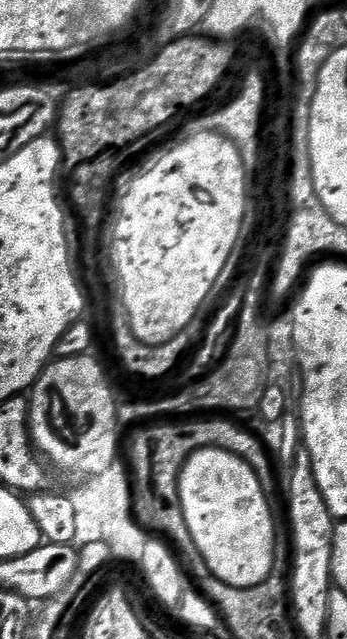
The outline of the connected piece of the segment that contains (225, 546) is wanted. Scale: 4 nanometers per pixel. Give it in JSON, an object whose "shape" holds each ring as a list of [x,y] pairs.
{"shape":[[[218,446],[202,447],[186,459],[189,460],[177,483],[177,495],[181,498],[179,509],[187,521],[187,529],[191,529],[191,537],[201,554],[204,570],[209,570],[212,578],[223,581],[229,587],[254,587],[267,581],[277,562],[279,528],[273,524],[273,511],[261,488],[260,477],[253,472],[254,464]]]}

